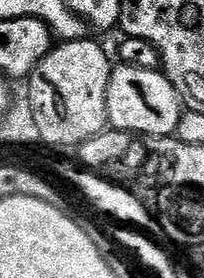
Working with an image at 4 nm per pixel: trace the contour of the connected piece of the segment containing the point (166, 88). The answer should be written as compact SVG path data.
M116 65L111 71L107 93L107 121L110 129L130 130L133 134L174 135L179 117L185 109L184 99L159 70Z

